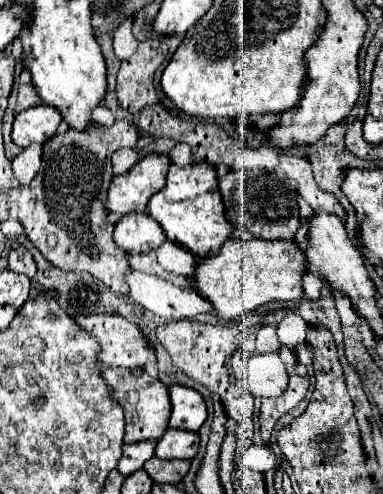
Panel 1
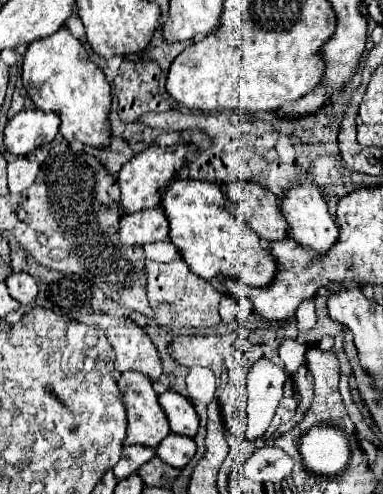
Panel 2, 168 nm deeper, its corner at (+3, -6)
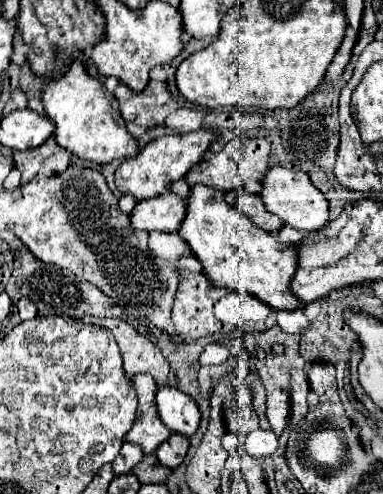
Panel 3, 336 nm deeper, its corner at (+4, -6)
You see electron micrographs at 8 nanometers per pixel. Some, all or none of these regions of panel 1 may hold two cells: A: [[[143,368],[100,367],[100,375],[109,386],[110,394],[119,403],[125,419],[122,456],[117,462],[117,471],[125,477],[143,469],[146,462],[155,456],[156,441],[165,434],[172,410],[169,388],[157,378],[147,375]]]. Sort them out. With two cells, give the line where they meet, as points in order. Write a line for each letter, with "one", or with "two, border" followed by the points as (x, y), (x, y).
A: two, border (155, 441), (144, 439), (124, 444)

